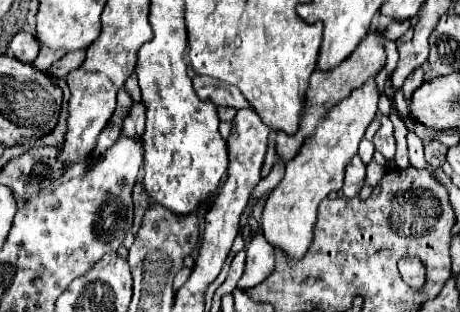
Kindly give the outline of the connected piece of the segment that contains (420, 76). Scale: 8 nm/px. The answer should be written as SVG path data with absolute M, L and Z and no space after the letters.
M417 67L413 73L409 73L409 77L407 77L405 83L403 83L405 99L411 97L411 93L413 93L421 83L423 83L423 79L425 79L425 71L423 71L423 67Z

